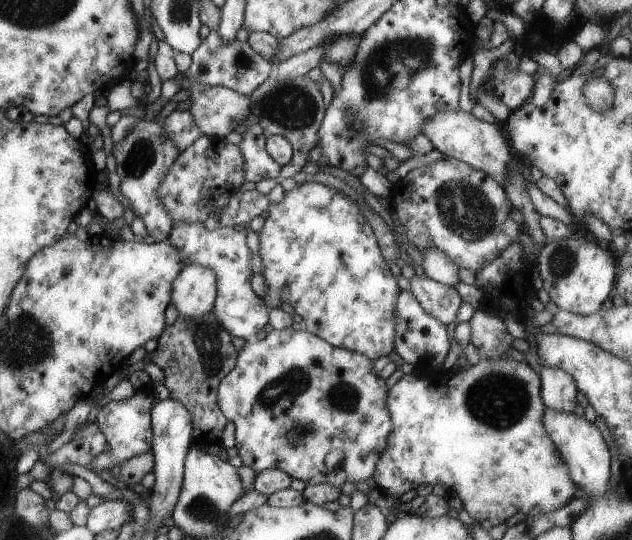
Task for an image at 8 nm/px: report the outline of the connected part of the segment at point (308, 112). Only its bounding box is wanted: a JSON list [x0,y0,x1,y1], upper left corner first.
[247,75,326,183]

